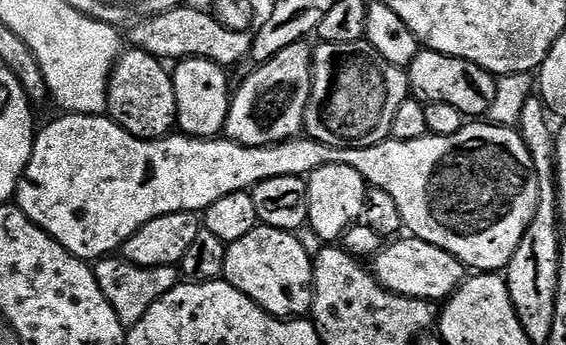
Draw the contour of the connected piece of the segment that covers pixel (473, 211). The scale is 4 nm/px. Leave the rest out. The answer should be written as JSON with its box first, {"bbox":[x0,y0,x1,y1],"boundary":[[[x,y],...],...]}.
{"bbox":[17,113,539,273],"boundary":[[[67,113],[59,115],[56,121],[51,121],[47,126],[40,128],[35,134],[35,146],[31,152],[31,158],[23,177],[19,180],[17,190],[17,208],[21,210],[37,227],[41,227],[53,240],[61,243],[72,255],[81,258],[82,261],[94,263],[116,251],[122,250],[124,243],[131,238],[145,223],[157,219],[161,215],[170,213],[199,213],[206,211],[210,205],[217,203],[217,199],[225,199],[230,193],[245,193],[255,188],[265,179],[277,179],[278,177],[302,177],[306,178],[313,171],[317,171],[326,165],[348,165],[359,172],[367,180],[368,186],[381,191],[389,191],[397,202],[397,208],[401,210],[404,230],[410,236],[421,239],[425,243],[433,243],[433,247],[441,247],[441,251],[449,251],[460,263],[467,266],[468,270],[479,273],[493,273],[506,270],[508,263],[513,259],[517,247],[521,247],[521,239],[527,233],[529,223],[537,215],[539,206],[539,176],[533,167],[533,159],[529,155],[529,147],[525,147],[522,135],[514,128],[506,125],[493,125],[490,123],[467,123],[464,124],[457,135],[448,137],[436,137],[428,135],[421,139],[412,141],[397,141],[388,139],[377,143],[373,147],[361,147],[360,149],[330,149],[325,143],[310,139],[296,139],[294,141],[283,141],[280,145],[266,145],[265,147],[249,147],[238,145],[230,139],[208,139],[205,137],[189,137],[186,135],[172,135],[163,137],[159,141],[142,141],[129,131],[125,131],[117,122],[112,121],[106,115],[94,113]]]}

